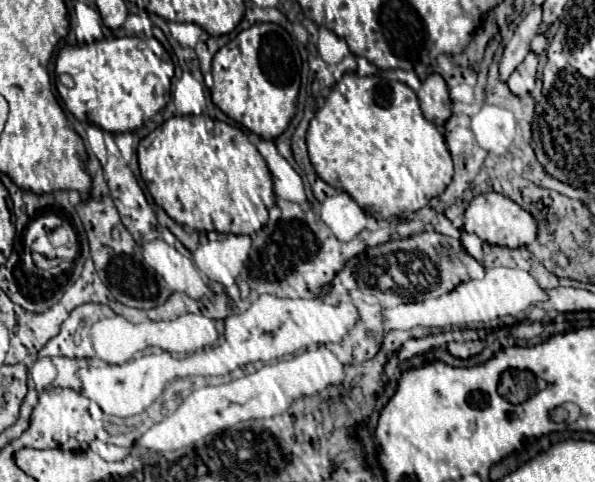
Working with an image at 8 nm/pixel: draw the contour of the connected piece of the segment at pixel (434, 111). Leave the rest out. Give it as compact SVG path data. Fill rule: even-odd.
M432 74L422 82L422 88L418 92L418 102L424 112L424 118L436 126L444 126L452 114L448 86L446 86L444 78L438 74Z

